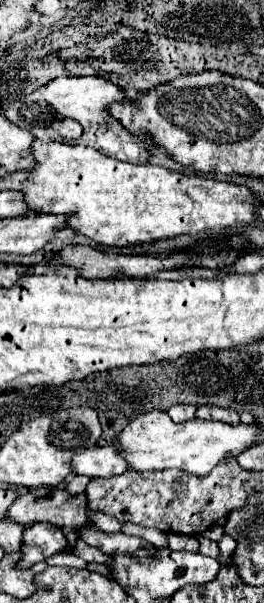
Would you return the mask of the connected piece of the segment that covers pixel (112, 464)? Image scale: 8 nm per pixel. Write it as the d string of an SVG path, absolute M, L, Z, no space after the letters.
M113 445L105 447L91 447L75 453L73 457L73 473L87 475L87 477L113 477L127 473L129 465L119 457L119 449Z

